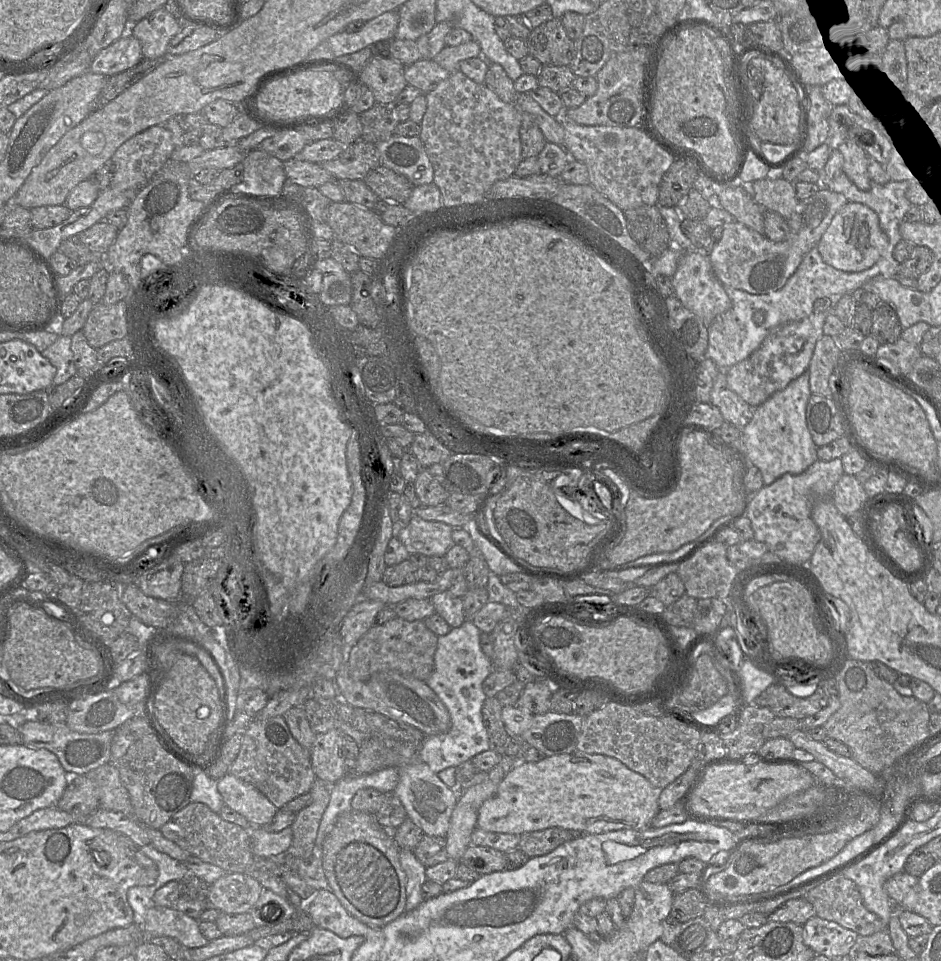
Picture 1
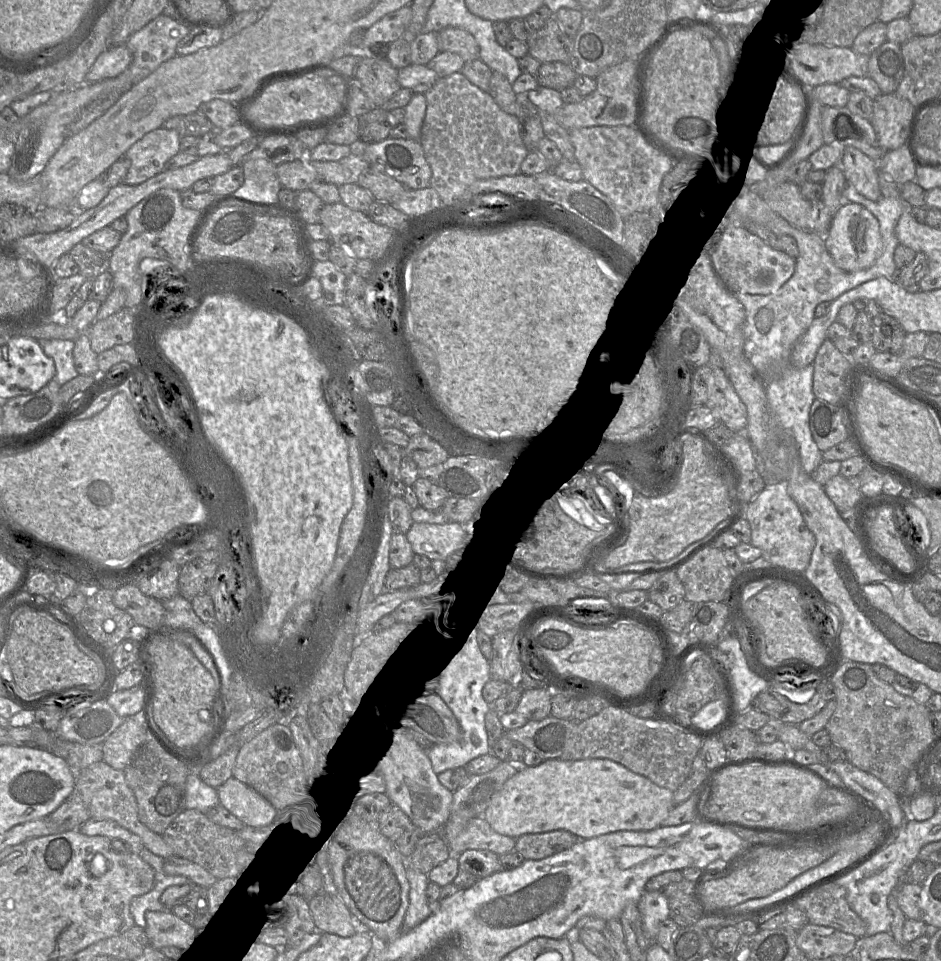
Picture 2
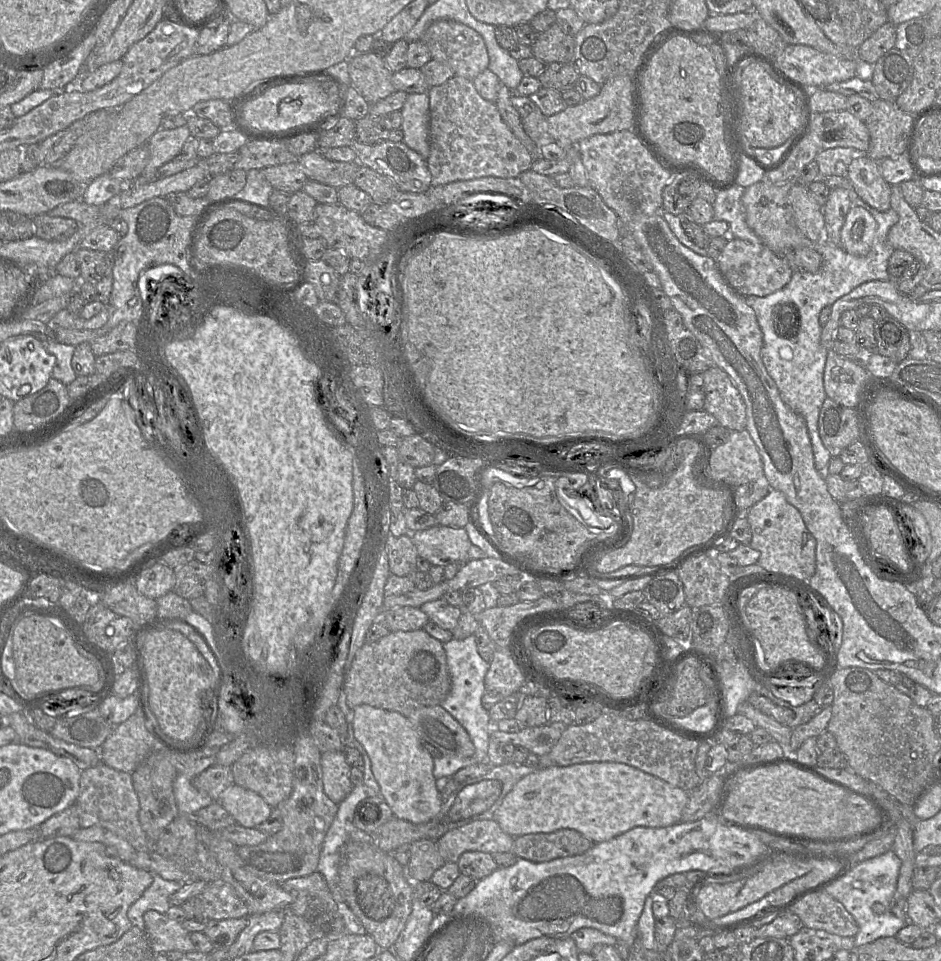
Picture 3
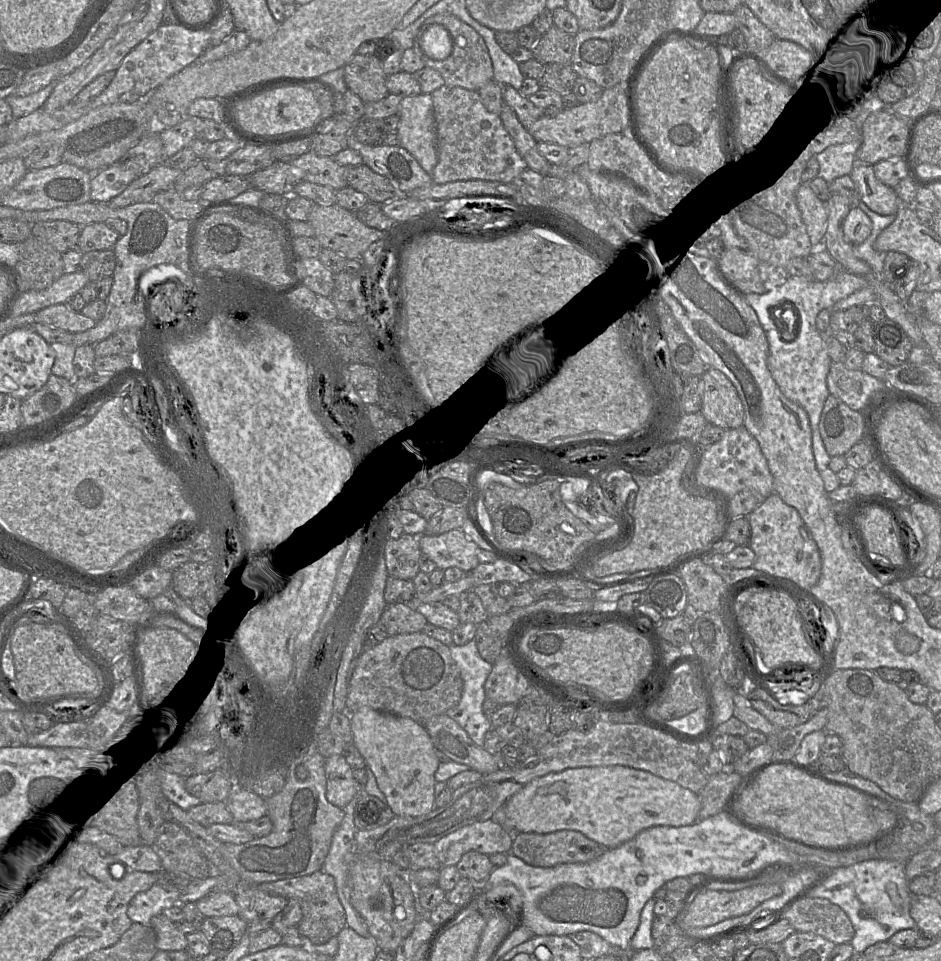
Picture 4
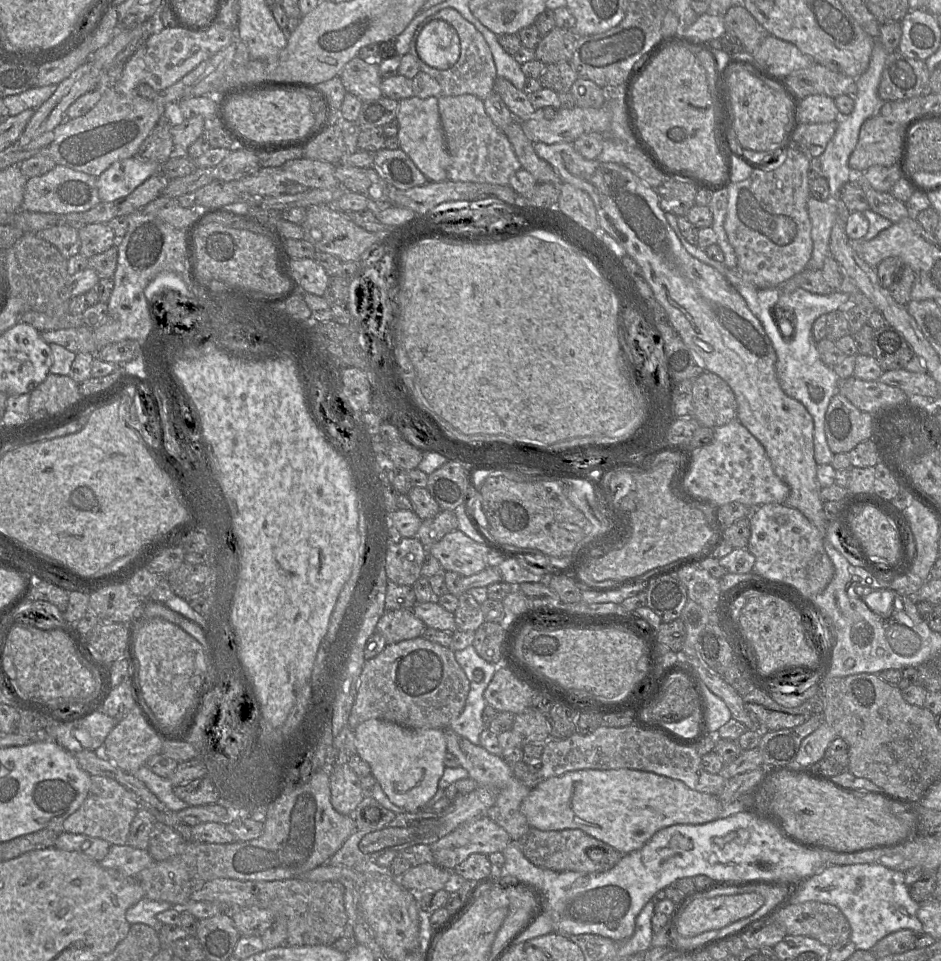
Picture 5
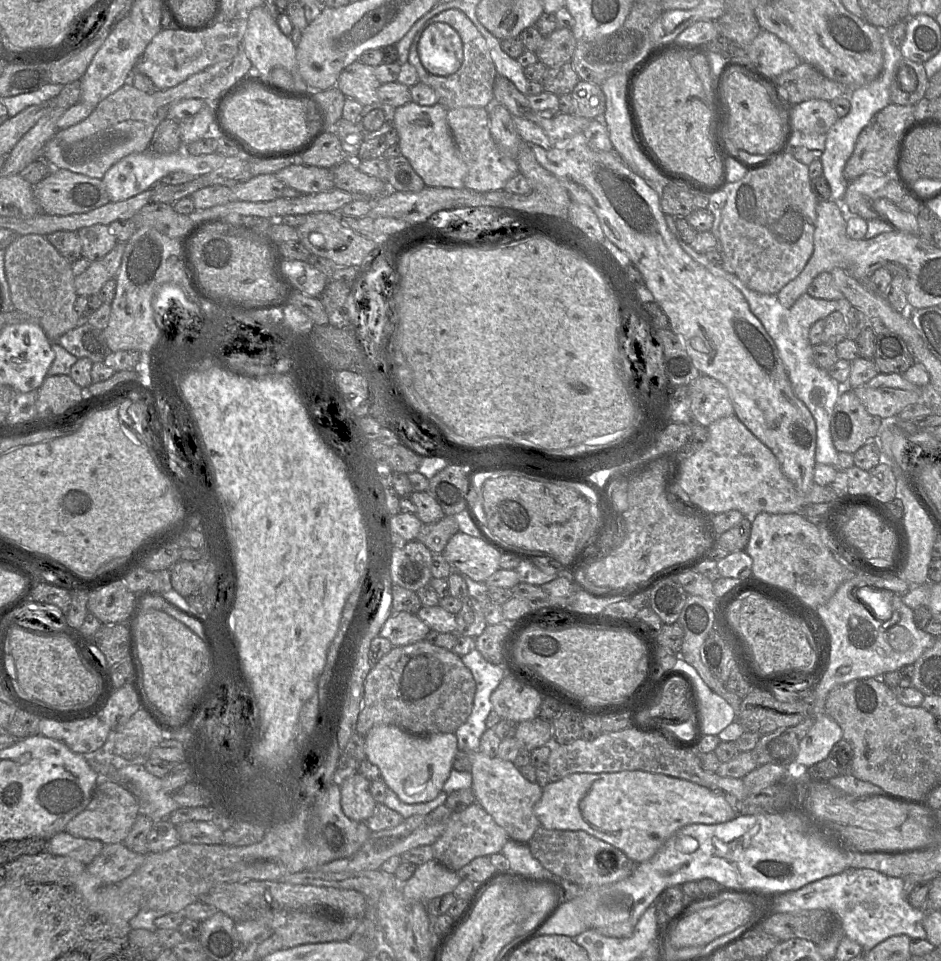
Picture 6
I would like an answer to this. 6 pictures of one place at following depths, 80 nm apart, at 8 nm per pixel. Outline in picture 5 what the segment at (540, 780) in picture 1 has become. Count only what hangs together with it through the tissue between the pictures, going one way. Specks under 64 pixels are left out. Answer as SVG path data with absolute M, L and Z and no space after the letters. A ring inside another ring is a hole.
M582 769L540 781L523 800L521 812L530 828L542 831L580 829L622 854L638 850L659 830L675 824L705 824L724 816L718 796L690 789L682 781L634 769Z

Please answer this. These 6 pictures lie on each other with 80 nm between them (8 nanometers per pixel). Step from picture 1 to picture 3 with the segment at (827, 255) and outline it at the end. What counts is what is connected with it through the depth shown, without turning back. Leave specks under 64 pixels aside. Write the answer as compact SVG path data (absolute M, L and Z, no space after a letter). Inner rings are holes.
M853 205L841 229L841 247L853 255L867 255L876 230L877 222L874 217L863 207Z

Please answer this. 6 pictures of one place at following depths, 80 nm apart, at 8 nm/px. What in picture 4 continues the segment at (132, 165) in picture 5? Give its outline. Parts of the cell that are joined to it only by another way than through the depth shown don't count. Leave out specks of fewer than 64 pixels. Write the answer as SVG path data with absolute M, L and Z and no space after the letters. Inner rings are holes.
M118 162L97 173L90 174L91 201L100 203L108 203L136 179L136 174L132 170L126 170Z

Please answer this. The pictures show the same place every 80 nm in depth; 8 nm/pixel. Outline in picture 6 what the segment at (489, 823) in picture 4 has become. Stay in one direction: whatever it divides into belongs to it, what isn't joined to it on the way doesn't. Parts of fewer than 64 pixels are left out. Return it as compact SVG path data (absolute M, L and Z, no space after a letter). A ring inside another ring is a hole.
M477 802L461 812L452 812L444 833L432 845L433 859L451 871L458 871L474 858L490 856L502 851L510 839L505 829Z

